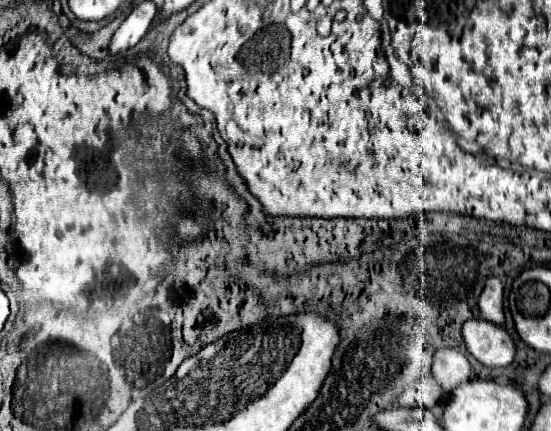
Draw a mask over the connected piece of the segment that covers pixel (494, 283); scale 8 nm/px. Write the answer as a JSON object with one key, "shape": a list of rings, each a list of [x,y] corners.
{"shape":[[[489,277],[479,295],[479,313],[485,321],[503,325],[503,283],[499,277]]]}

